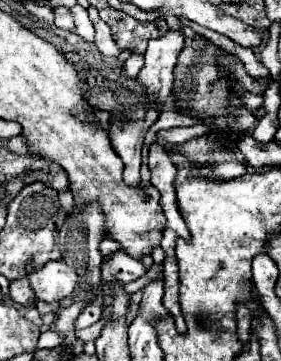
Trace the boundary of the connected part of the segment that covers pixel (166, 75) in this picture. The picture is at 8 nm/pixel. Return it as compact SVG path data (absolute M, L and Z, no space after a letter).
M168 31L164 37L148 41L148 49L144 55L144 67L136 77L138 87L142 87L140 95L146 99L146 87L164 87L164 85L172 85L172 69L176 65L176 57L178 51L184 47L184 35L178 31Z

